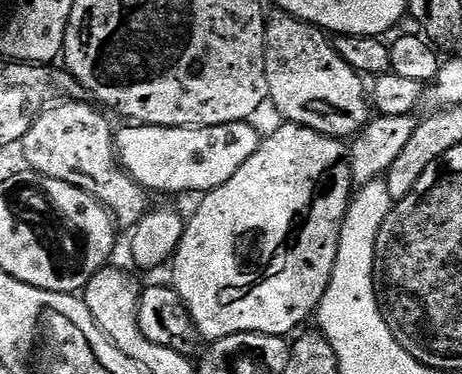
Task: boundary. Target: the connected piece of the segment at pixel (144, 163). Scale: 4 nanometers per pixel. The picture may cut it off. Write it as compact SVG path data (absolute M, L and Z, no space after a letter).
M249 121L210 127L125 125L125 128L122 131L120 128L115 135L117 157L121 160L121 166L125 168L127 174L151 193L156 193L156 191L198 191L198 193L214 191L219 185L231 181L239 165L243 165L243 161L247 161L247 157L251 157L251 153L259 149L263 135L262 132L257 132L252 127L253 125Z

